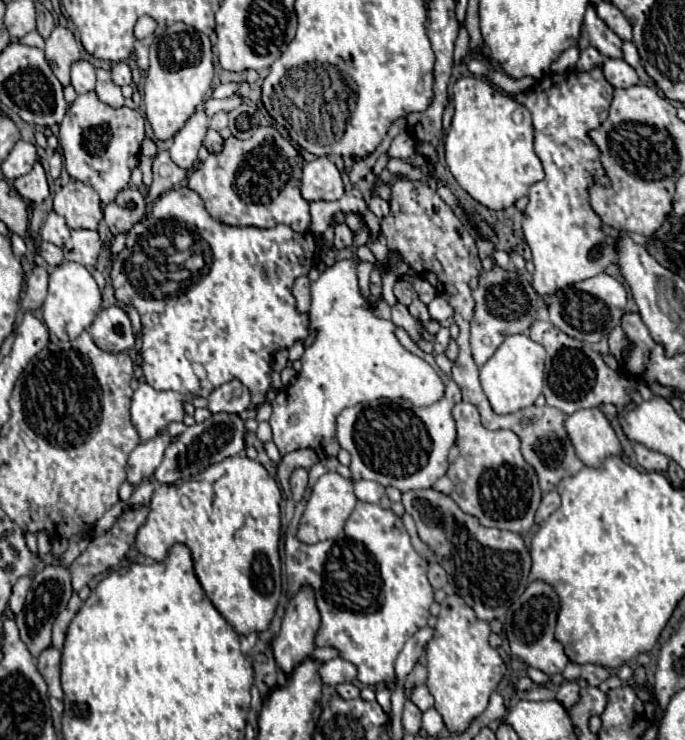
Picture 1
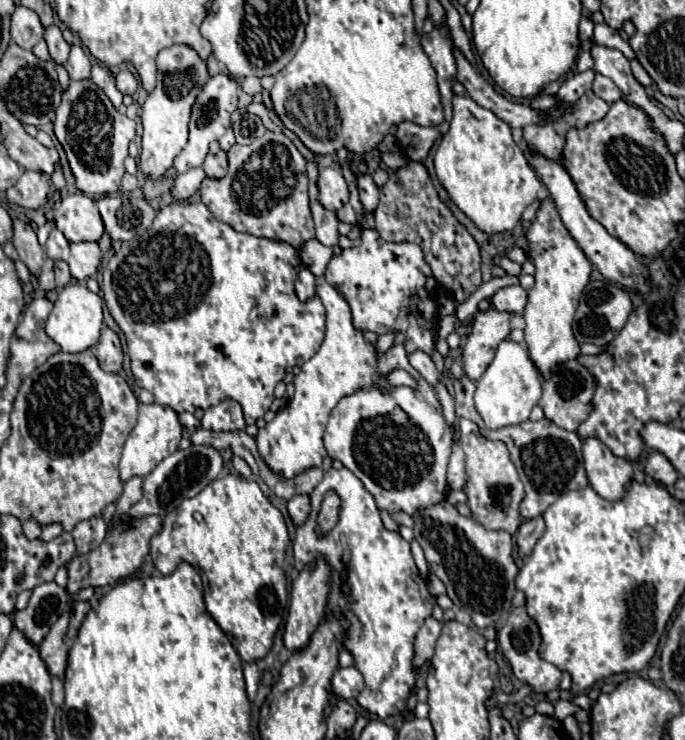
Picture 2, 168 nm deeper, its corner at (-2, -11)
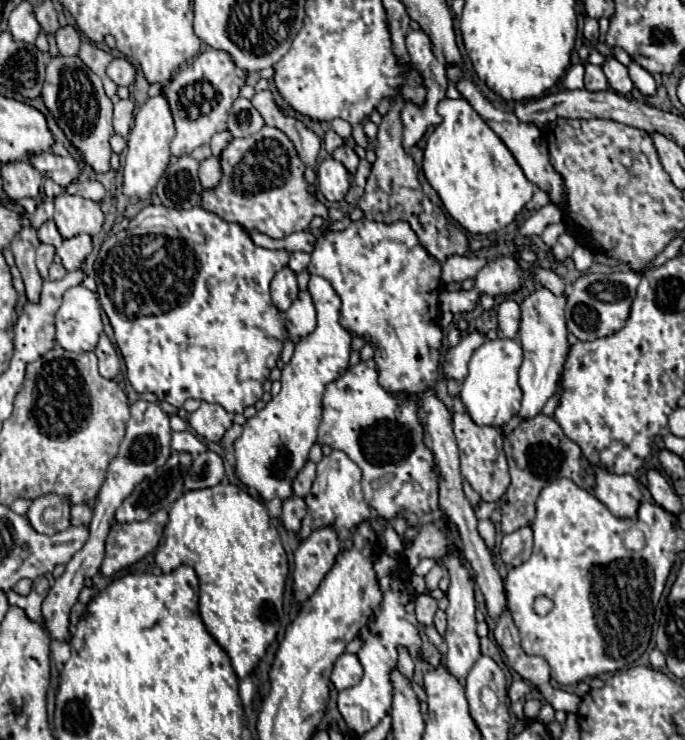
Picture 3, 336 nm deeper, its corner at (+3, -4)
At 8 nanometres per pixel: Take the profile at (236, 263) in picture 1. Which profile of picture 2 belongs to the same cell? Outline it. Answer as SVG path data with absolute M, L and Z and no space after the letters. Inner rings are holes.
M173 202L159 210L153 226L145 230L139 238L127 240L121 250L109 260L109 264L103 270L103 294L105 304L115 318L115 322L121 326L127 338L127 352L131 358L131 372L135 376L137 386L149 390L155 396L157 404L171 406L175 412L195 412L197 408L207 410L209 406L219 404L225 398L233 398L243 406L243 416L247 424L255 424L259 418L265 416L273 402L273 388L279 380L285 376L287 366L301 366L305 360L309 360L317 348L321 346L325 338L325 307L316 295L307 302L299 302L295 294L295 280L301 272L303 264L299 258L299 250L295 250L287 242L277 242L269 238L257 238L253 234L241 234L235 232L229 224L219 222L213 218L213 214L207 210L201 202Z

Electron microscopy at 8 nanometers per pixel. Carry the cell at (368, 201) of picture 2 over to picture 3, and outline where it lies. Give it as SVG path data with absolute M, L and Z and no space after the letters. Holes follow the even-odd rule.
M344 143L342 147L334 149L332 157L338 159L338 161L342 161L342 163L346 165L346 169L348 169L352 175L356 173L356 167L358 167L358 155L356 155L356 151L354 151L354 147L352 147L350 143Z

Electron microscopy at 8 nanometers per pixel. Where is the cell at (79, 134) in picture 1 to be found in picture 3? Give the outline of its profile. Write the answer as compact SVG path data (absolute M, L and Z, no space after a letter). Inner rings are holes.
M76 55L50 57L46 65L46 81L42 87L42 99L46 107L52 111L58 127L70 139L70 143L84 153L88 165L92 165L98 173L106 173L110 169L110 135L112 129L112 101L106 97L102 81L96 73L92 73L84 61Z

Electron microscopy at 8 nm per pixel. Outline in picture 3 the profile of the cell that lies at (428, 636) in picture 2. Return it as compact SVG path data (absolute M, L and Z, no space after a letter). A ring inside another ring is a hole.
M418 595L416 597L416 617L420 625L432 625L434 613L438 609L438 601L430 595Z

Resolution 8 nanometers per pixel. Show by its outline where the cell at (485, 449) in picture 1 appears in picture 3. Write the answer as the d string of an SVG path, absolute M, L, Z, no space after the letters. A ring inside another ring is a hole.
M454 413L454 435L460 449L460 469L462 477L472 485L474 491L480 493L484 501L496 501L504 495L504 489L508 487L508 465L502 449L502 435L494 427L480 427L476 425L468 413Z

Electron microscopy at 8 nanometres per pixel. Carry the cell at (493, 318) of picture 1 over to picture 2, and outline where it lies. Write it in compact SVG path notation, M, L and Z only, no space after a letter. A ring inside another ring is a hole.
M489 308L473 318L471 334L463 346L463 368L471 380L479 380L491 364L497 346L511 334L511 312Z

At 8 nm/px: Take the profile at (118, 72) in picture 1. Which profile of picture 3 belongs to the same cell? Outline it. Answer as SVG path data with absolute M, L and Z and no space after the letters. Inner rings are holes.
M118 57L110 63L108 67L108 77L116 83L116 85L132 85L134 83L134 77L136 77L136 67L124 59L124 57Z

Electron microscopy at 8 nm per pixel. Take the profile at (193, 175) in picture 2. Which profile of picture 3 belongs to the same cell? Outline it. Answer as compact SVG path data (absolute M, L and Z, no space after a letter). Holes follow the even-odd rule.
M190 155L178 157L168 165L156 187L156 193L166 207L192 209L200 205L202 185L198 179L198 167L198 161Z

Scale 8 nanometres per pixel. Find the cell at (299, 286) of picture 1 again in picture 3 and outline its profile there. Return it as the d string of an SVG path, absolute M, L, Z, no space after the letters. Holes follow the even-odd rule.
M296 251L290 255L290 263L288 267L294 271L294 273L300 273L308 267L308 261L310 261L310 253L304 253L304 251Z

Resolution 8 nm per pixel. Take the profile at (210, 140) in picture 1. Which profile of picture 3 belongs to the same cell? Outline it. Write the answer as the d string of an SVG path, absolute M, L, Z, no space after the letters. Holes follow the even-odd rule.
M208 157L200 163L200 171L198 171L200 183L204 189L214 189L220 183L222 177L222 169L220 169L220 159L218 157Z

